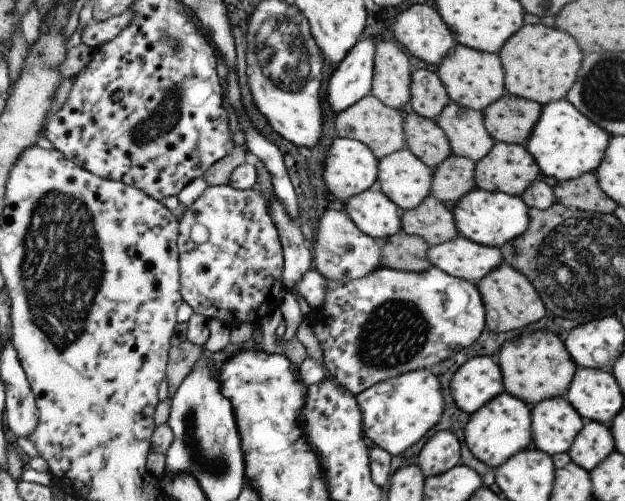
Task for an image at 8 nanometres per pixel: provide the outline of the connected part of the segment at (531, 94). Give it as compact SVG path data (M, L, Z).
M528 24L520 28L497 55L505 71L505 93L539 105L563 98L573 85L581 63L581 51L571 35L559 28L541 24Z

